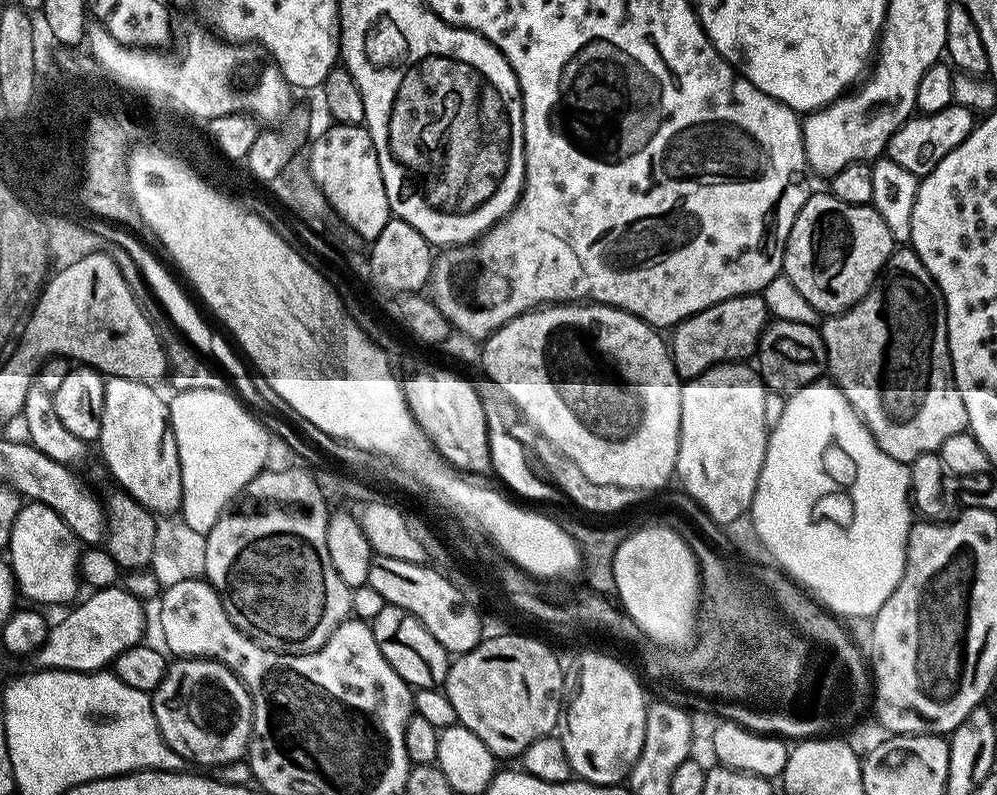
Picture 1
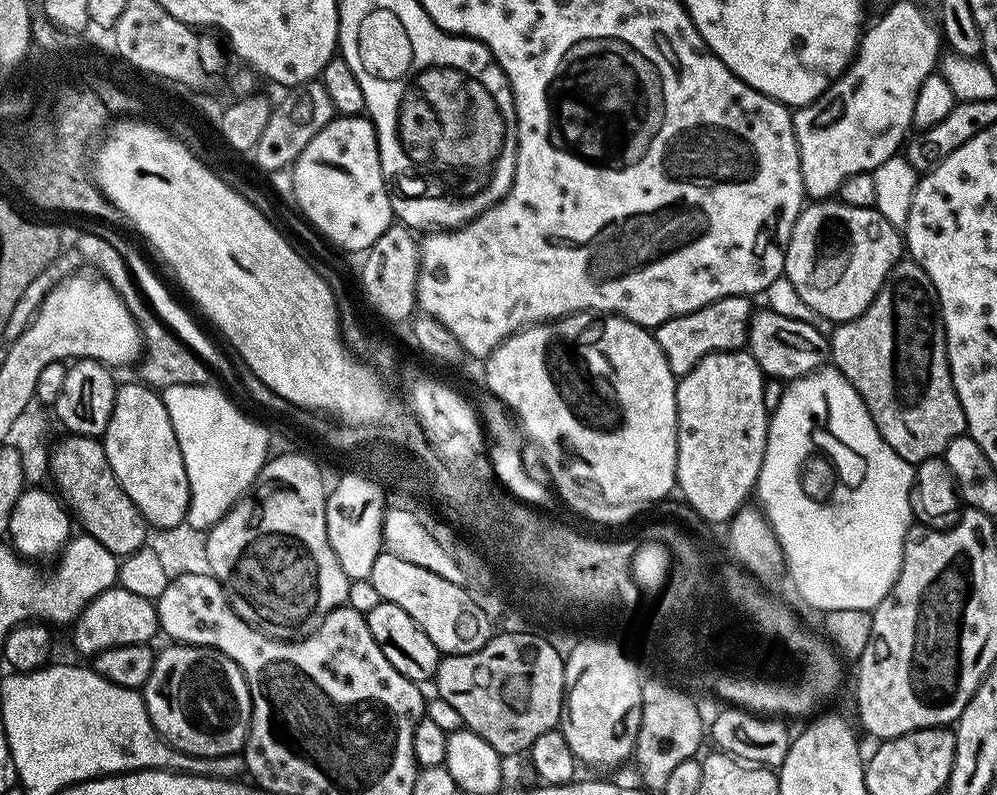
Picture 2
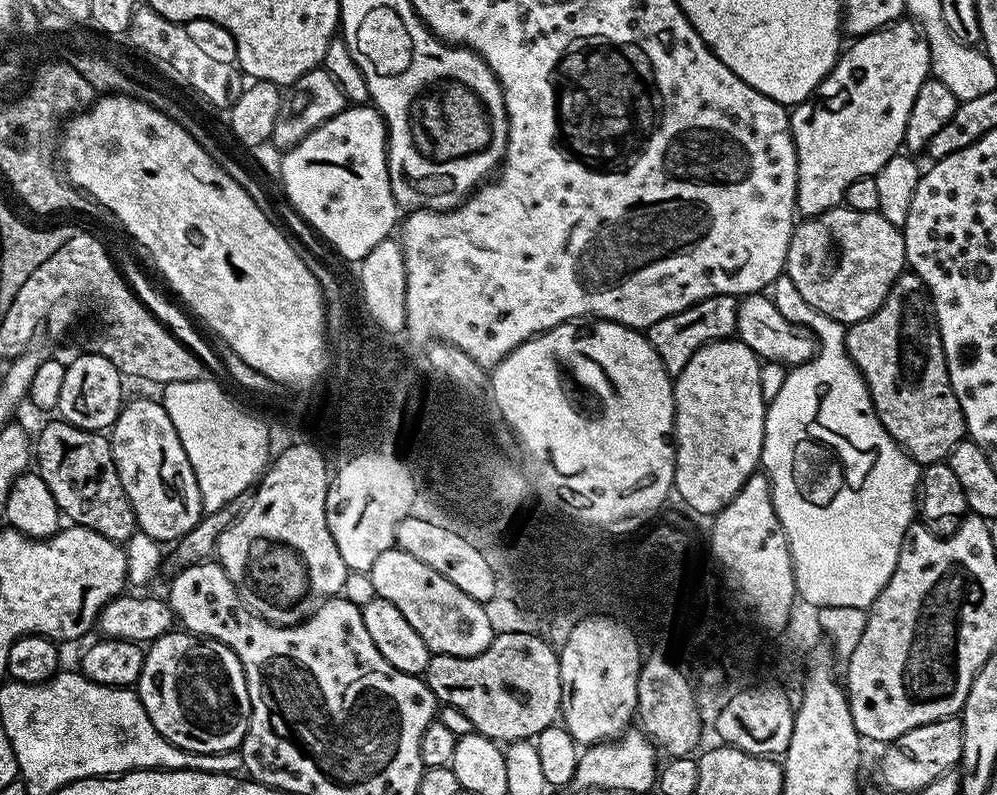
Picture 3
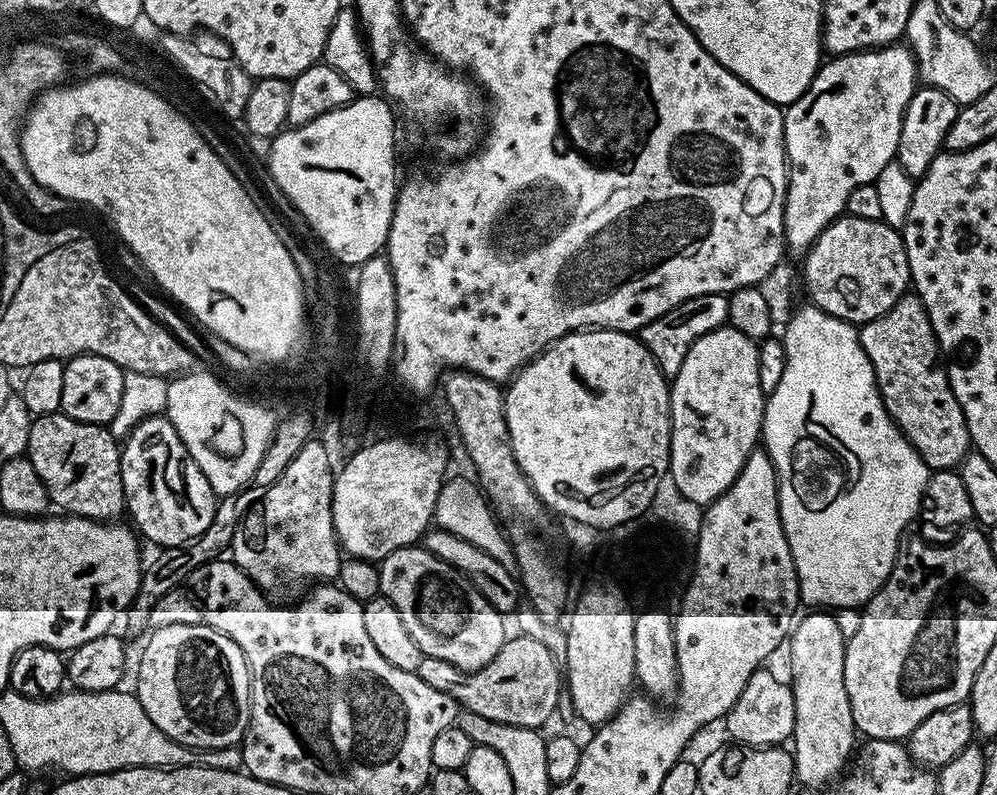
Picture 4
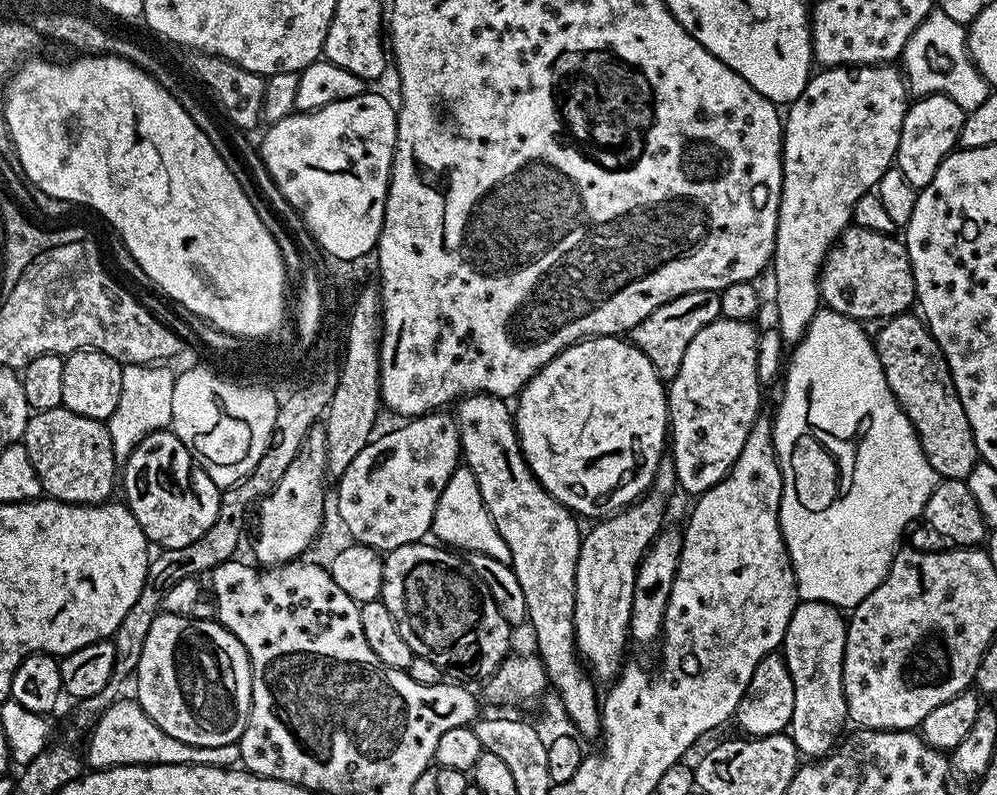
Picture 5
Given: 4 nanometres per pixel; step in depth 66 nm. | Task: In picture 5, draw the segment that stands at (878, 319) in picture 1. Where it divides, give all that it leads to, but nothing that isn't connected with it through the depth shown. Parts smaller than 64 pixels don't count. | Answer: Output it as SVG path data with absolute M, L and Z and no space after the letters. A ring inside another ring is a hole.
M912 315L894 316L879 325L880 333L874 336L878 362L882 362L886 382L906 418L910 418L926 454L926 462L930 462L937 477L967 480L970 470L974 470L980 460L974 430L970 430L970 418L966 418L966 410L962 410L944 352L923 319Z

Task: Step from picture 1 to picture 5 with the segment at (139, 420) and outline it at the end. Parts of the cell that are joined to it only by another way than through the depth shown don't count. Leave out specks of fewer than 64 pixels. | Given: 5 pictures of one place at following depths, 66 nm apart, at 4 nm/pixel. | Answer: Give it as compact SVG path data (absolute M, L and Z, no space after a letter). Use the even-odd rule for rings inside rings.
M171 430L152 432L138 442L128 460L123 461L122 488L123 484L123 499L128 509L134 514L138 526L142 526L144 537L157 549L190 546L190 542L198 542L198 538L202 538L202 534L214 526L214 518L218 518L221 489L202 471L191 450Z

